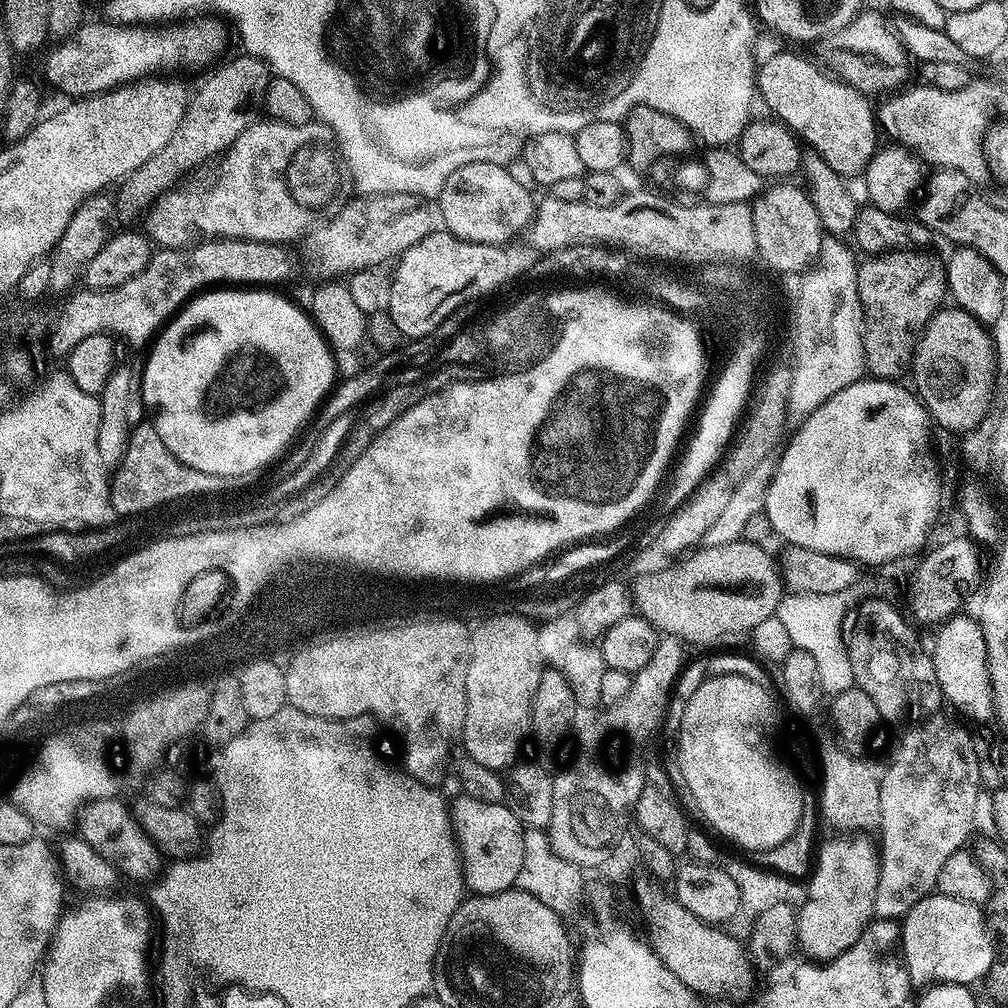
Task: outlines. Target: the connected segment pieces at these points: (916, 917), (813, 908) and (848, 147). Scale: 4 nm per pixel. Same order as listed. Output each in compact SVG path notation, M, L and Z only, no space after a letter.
M931 894L924 896L902 917L902 963L913 985L962 984L971 986L992 969L994 936L979 904Z
M832 834L824 845L819 845L814 856L814 867L810 872L812 881L808 884L808 897L804 905L799 905L796 919L796 943L799 951L805 952L805 957L816 962L833 960L838 954L842 954L850 946L858 942L858 938L873 919L874 896L878 888L880 876L880 857L877 845L871 844L864 834Z
M780 52L768 61L759 65L756 74L756 87L759 99L769 108L771 115L780 123L785 124L791 132L805 145L812 147L811 151L821 156L841 178L848 176L859 177L864 168L872 161L872 155L878 151L876 132L878 136L878 122L874 117L874 108L868 105L869 97L845 80L837 78L831 71L819 68L812 60L799 56L796 52Z

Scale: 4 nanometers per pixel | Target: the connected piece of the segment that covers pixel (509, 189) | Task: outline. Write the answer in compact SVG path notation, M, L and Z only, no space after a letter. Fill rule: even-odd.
M486 161L470 162L469 165L455 170L442 186L438 203L444 219L443 227L459 240L469 240L475 244L507 245L507 240L531 225L534 215L534 199L532 200L531 195L533 193L529 189L518 186L514 179L510 178L505 165Z

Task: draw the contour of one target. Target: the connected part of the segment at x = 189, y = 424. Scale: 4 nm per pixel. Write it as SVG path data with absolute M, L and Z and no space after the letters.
M208 290L188 301L155 337L151 345L152 353L144 364L144 400L156 411L154 425L162 442L188 467L204 471L206 474L239 478L259 473L275 456L283 457L286 449L297 439L296 431L313 419L322 401L331 393L337 383L337 357L327 340L320 335L320 329L312 323L309 313L296 304L291 304L276 290Z

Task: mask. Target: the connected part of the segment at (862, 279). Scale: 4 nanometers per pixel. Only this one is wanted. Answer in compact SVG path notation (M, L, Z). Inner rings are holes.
M889 253L865 259L865 264L857 267L858 294L864 311L864 366L869 377L894 381L907 377L924 327L945 303L945 265L924 255L928 254Z

